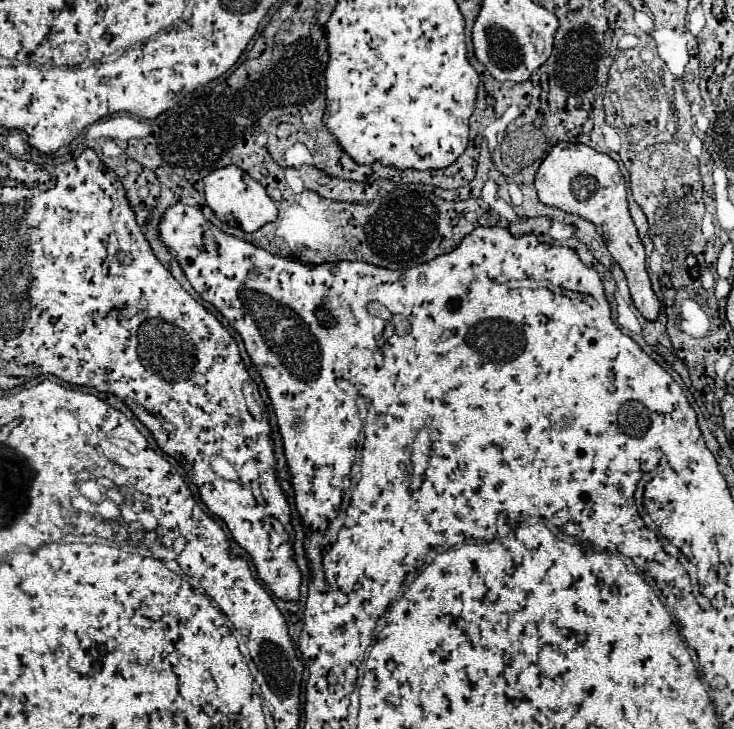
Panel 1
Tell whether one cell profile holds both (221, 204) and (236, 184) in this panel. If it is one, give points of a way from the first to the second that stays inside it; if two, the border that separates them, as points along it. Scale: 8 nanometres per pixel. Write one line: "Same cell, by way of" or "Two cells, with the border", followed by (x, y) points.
Same cell, by way of (231, 195)

